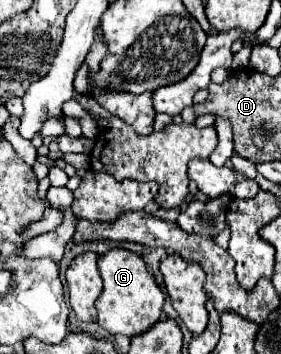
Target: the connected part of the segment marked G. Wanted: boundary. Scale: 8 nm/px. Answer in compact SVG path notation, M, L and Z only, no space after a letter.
M111 249L103 257L99 257L97 267L103 279L103 293L95 307L99 311L97 323L103 329L107 329L113 335L121 333L127 337L135 337L159 321L165 295L157 287L155 277L149 273L145 261L139 255L127 249Z

